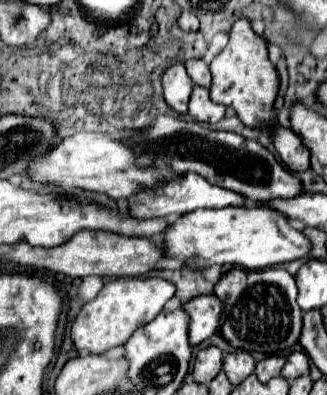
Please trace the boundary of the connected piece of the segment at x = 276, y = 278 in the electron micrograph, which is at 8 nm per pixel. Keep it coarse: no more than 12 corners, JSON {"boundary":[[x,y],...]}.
{"boundary":[[231,268],[213,288],[221,336],[275,354],[299,340],[295,278]]}

